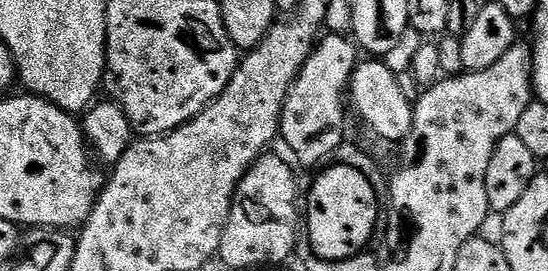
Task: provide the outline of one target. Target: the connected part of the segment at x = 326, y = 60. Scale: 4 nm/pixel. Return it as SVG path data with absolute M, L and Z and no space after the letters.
M325 34L315 44L314 51L286 95L279 134L306 169L314 168L321 157L334 152L344 141L344 94L359 61L358 47L349 36Z

